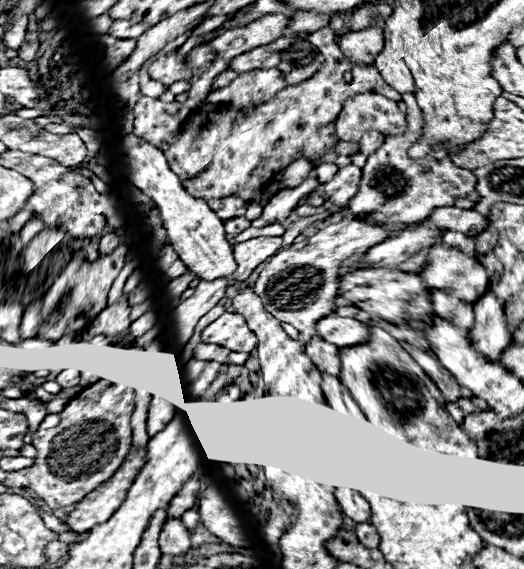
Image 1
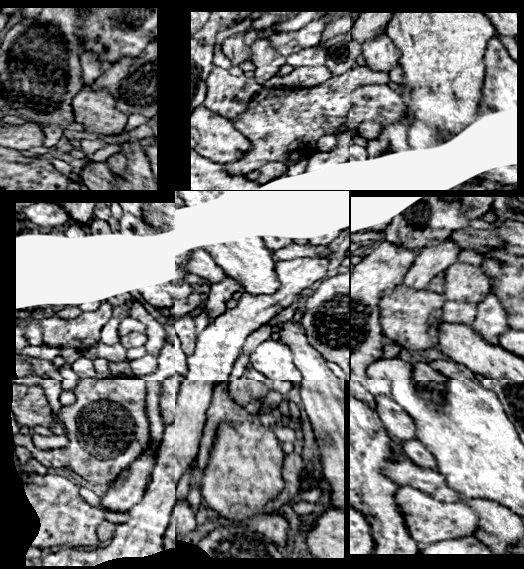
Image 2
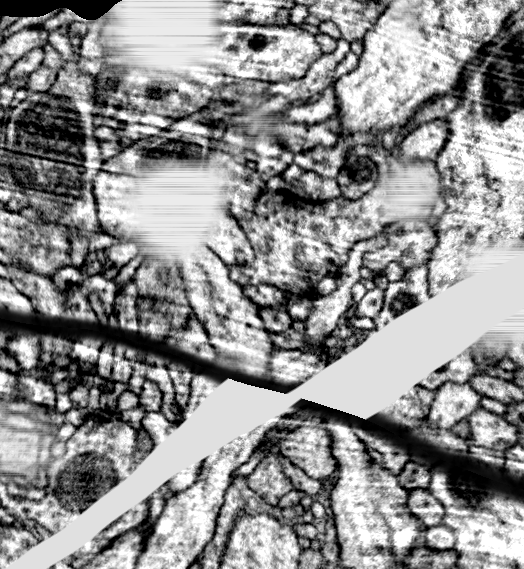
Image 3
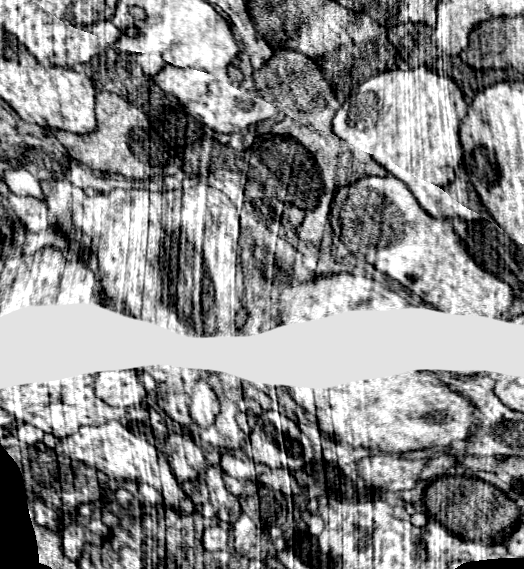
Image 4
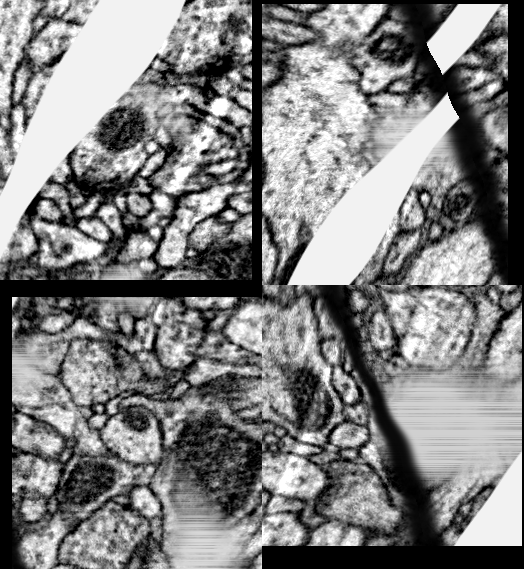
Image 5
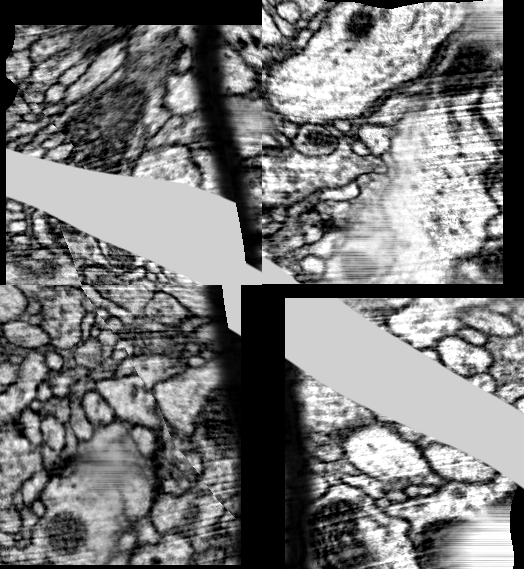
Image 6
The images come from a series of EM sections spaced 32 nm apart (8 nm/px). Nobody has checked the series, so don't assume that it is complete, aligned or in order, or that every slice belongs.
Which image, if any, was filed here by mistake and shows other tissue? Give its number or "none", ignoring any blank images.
4

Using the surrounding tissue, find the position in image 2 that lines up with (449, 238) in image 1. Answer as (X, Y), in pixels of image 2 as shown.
(461, 257)

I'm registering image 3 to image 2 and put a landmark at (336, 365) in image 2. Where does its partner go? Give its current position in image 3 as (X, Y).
(379, 452)

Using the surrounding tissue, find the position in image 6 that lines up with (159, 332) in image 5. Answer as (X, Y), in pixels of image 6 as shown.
(80, 320)

